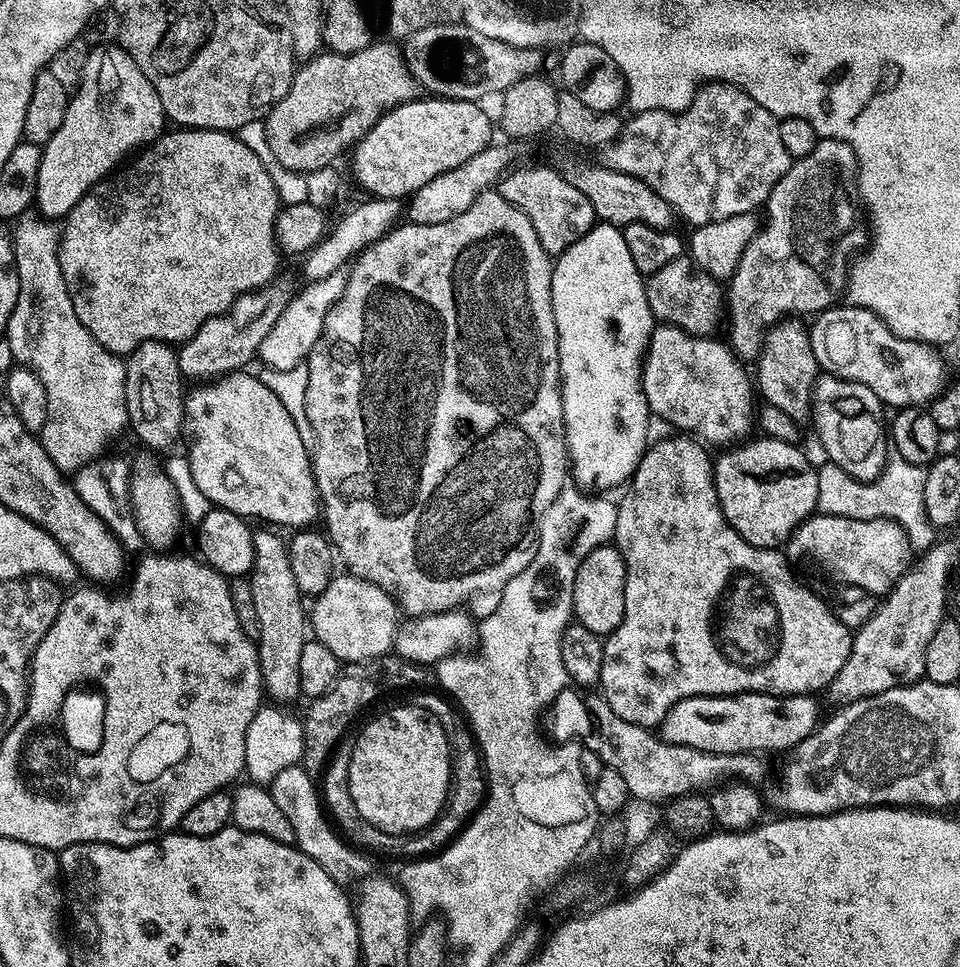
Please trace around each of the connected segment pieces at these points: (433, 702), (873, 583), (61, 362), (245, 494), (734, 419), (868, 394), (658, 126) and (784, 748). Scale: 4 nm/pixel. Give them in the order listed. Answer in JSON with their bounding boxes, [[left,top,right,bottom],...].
[[322,694,486,858],[786,514,914,598],[6,214,129,474],[184,370,322,530],[640,323,754,446],[811,374,890,482],[607,84,794,226],[658,692,821,756]]

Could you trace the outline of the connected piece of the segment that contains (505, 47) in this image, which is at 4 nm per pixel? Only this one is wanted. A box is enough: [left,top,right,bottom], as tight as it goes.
[402,22,541,102]

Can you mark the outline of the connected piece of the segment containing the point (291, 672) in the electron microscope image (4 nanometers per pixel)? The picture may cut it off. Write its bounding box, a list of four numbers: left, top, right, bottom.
[250,530,310,702]

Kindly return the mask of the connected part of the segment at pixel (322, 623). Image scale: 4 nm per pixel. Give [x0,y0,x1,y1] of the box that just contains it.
[310,574,402,664]

